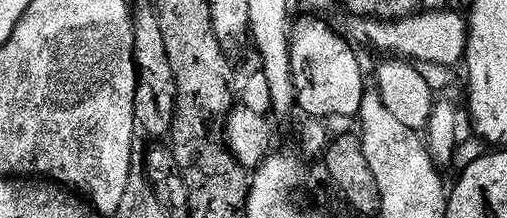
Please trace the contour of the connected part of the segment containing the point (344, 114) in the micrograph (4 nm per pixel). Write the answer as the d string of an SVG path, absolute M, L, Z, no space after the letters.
M318 16L308 17L312 18L295 21L290 34L290 63L297 109L302 109L314 120L353 119L368 89L366 78L362 75L362 62L353 50L355 47L345 37L342 39L326 20Z

